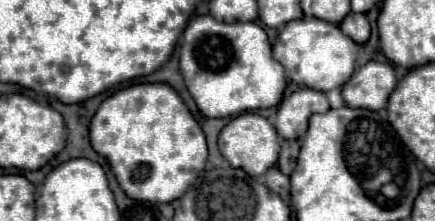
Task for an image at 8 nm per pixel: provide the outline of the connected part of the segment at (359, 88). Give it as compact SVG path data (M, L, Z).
M370 60L358 68L350 82L342 86L342 96L348 106L366 106L370 110L382 110L396 86L396 74L392 64Z

